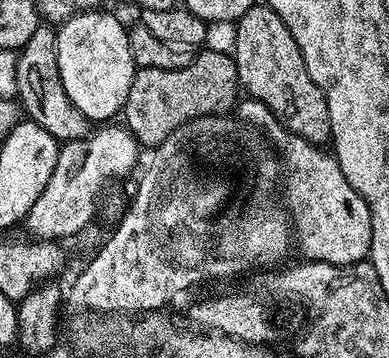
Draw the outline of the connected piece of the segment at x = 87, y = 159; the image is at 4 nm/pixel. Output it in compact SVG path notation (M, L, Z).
M101 126L78 140L66 140L57 153L57 165L35 206L25 215L23 228L30 237L39 240L65 242L68 236L77 236L93 220L97 212L97 195L116 172L129 172L137 164L139 145L133 133L124 126Z

